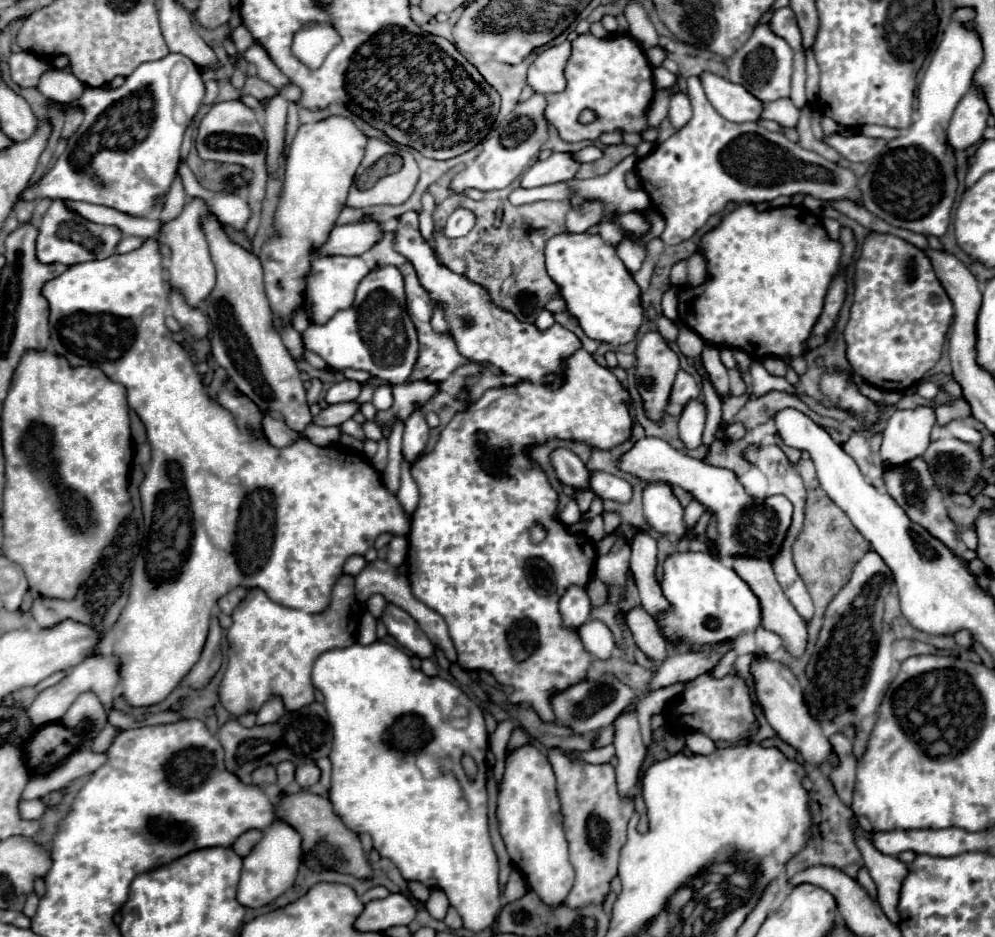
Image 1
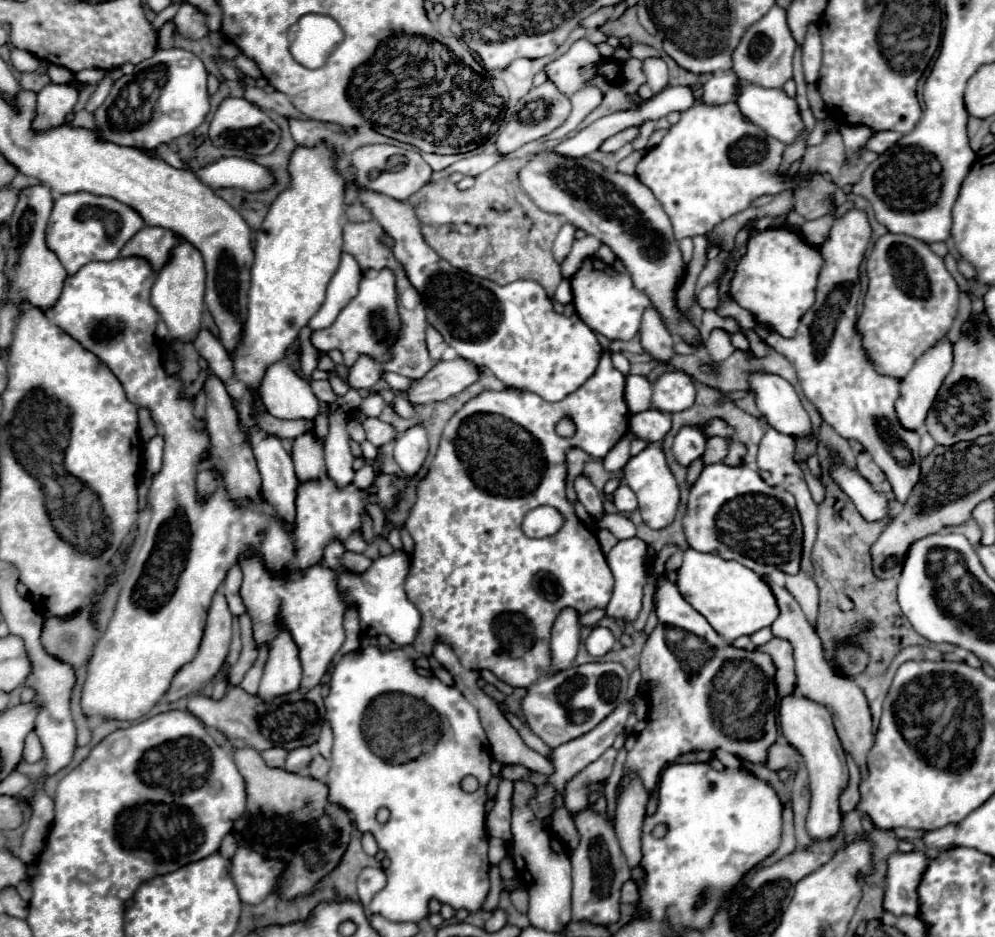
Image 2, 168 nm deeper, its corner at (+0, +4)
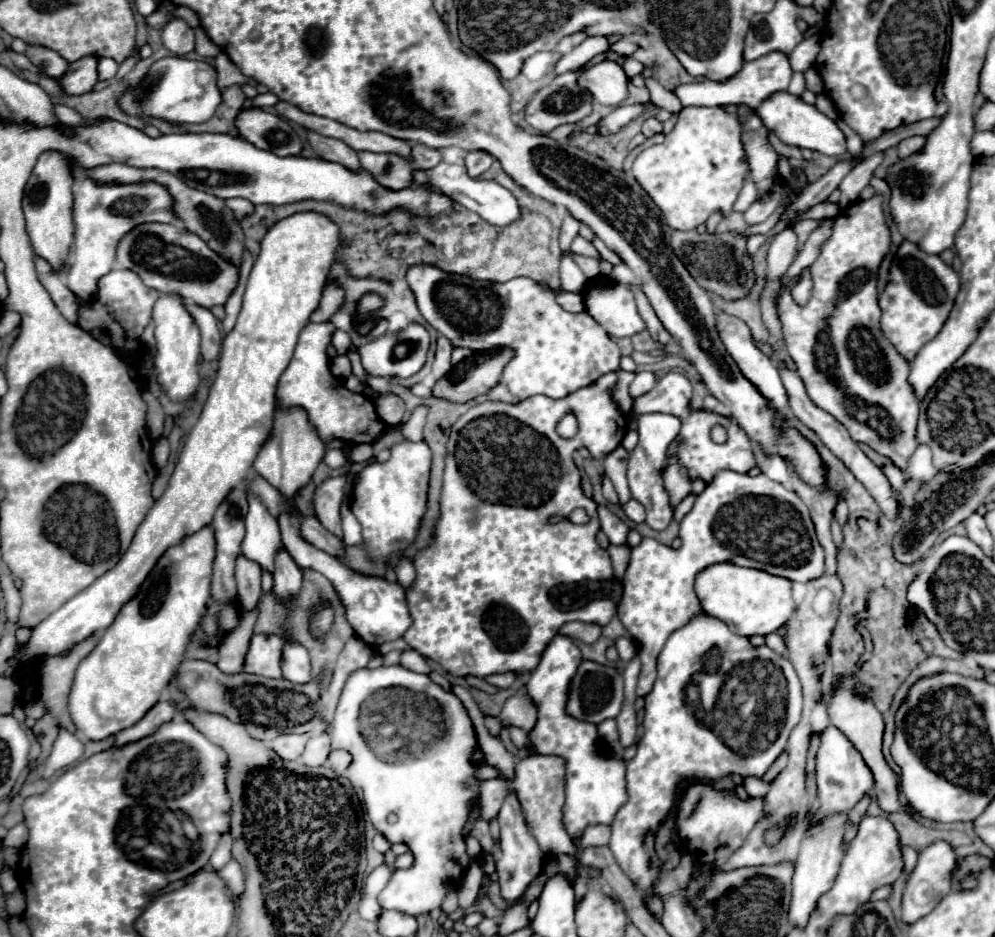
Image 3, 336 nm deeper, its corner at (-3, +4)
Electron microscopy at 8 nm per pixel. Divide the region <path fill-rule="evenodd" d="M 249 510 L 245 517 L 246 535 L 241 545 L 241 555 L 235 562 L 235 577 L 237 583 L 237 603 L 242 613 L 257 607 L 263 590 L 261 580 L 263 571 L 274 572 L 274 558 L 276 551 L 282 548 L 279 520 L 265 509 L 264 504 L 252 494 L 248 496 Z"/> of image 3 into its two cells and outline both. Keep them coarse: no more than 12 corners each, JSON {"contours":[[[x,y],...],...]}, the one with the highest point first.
{"contours":[[[252,494],[241,555],[273,573],[279,520]],[[239,555],[237,603],[242,613],[257,607],[262,567]]]}

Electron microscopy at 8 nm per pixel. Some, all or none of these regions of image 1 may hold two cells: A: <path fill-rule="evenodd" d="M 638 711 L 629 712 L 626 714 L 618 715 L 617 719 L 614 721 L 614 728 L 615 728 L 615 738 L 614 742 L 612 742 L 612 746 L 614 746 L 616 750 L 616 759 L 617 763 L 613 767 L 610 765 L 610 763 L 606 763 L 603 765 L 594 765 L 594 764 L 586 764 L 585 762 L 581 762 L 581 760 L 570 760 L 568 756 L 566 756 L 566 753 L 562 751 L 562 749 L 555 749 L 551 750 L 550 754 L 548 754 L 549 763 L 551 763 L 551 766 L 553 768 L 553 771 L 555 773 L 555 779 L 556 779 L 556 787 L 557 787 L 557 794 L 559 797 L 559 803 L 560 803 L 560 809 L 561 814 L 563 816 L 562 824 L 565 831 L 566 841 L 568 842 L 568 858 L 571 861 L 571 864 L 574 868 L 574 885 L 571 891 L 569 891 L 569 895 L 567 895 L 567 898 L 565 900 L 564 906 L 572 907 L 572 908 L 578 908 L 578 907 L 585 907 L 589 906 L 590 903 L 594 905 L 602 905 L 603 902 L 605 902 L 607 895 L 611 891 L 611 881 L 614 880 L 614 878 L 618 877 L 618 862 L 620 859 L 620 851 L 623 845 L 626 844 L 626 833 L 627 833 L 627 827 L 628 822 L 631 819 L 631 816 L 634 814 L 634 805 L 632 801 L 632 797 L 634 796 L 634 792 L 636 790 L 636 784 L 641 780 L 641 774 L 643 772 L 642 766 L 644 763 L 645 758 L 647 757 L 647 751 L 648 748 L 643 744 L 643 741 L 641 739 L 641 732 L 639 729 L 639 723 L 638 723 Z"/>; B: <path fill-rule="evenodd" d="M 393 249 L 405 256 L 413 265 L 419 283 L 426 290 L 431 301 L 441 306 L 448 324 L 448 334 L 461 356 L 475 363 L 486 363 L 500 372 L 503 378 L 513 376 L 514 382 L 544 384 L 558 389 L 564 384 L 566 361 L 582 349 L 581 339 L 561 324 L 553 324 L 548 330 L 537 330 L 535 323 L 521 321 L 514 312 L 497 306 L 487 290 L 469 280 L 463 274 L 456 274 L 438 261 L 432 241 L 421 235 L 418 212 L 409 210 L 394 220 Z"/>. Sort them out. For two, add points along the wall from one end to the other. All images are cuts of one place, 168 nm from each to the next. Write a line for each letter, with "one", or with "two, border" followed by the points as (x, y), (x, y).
A: two, border (614, 767), (617, 793), (622, 798), (631, 799)
B: one

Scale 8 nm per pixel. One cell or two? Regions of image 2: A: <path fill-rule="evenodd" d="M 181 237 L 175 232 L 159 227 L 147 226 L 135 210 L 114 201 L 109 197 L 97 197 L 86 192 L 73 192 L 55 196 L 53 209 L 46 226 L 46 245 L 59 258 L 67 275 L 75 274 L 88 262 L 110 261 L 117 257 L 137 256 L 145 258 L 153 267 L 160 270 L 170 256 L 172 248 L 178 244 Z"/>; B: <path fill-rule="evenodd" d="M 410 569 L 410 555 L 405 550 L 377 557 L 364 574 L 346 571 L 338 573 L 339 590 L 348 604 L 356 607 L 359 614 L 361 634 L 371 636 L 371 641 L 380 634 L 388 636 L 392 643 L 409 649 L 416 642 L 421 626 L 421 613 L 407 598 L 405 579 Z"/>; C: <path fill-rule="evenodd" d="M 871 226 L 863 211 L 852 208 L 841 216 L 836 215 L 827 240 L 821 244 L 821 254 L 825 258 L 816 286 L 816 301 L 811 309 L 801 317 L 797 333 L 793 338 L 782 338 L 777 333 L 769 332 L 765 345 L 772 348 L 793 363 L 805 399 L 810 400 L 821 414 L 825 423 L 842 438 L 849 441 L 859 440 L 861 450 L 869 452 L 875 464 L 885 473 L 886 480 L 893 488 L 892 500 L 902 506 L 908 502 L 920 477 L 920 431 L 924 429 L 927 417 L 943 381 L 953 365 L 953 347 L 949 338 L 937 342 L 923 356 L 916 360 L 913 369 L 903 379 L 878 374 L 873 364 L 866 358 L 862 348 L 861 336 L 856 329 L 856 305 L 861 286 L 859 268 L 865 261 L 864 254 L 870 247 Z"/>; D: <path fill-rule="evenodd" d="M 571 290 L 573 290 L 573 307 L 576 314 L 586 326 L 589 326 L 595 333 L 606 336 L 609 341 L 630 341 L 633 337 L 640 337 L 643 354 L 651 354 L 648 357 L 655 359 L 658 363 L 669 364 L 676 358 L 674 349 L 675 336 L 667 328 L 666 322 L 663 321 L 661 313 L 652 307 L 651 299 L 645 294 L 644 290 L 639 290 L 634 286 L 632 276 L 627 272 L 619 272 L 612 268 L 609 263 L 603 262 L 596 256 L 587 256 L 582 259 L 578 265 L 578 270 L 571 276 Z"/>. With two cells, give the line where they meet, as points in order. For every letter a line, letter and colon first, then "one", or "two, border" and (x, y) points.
A: two, border (146, 225), (143, 225), (121, 247), (120, 256)
B: one
C: two, border (900, 379), (899, 394), (893, 405), (897, 421), (906, 429), (919, 433)
D: two, border (651, 307), (642, 314), (637, 335)

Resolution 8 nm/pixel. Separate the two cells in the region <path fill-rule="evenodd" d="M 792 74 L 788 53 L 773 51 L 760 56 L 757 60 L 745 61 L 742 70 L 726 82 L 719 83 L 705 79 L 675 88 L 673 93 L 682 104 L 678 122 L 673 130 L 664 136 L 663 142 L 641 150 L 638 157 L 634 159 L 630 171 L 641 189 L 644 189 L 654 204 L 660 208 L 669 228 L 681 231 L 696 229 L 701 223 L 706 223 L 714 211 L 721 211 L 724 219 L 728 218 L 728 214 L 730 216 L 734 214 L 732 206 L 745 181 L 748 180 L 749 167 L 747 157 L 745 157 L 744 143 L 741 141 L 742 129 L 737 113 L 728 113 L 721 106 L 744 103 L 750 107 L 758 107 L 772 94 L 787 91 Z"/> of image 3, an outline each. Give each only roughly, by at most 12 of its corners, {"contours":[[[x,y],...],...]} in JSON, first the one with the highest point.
{"contours":[[[788,53],[745,61],[728,81],[682,84],[682,107],[758,107],[787,91]],[[682,107],[630,173],[669,228],[724,219],[748,180],[737,113]]]}

